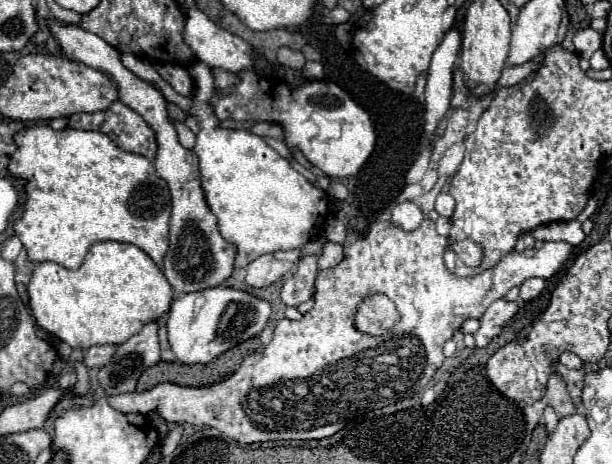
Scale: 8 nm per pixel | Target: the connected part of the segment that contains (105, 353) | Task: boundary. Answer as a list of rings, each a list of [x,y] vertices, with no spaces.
[[[107,344],[107,346],[91,346],[87,350],[87,356],[83,358],[83,362],[89,368],[93,368],[93,366],[105,366],[105,364],[111,362],[115,350],[117,350],[117,346],[113,346],[113,344]]]

